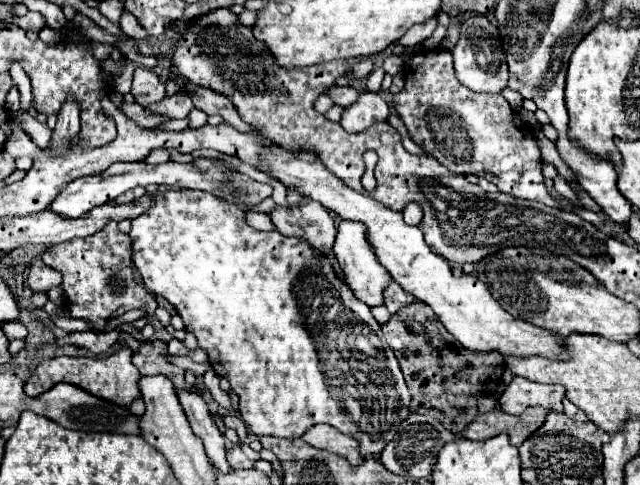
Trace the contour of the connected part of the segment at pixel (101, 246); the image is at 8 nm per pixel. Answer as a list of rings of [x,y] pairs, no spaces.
[[[110,222],[108,226],[104,226],[104,230],[100,230],[94,236],[88,238],[72,238],[68,242],[62,242],[58,246],[46,248],[42,254],[42,262],[46,266],[54,266],[54,270],[58,270],[62,274],[62,290],[64,290],[64,308],[68,310],[70,318],[78,318],[78,320],[88,320],[94,332],[104,332],[104,328],[108,326],[108,322],[112,318],[122,316],[128,310],[156,310],[156,300],[154,296],[142,288],[140,282],[136,282],[134,274],[132,274],[132,242],[128,238],[128,234],[122,234],[116,226],[116,222]]]

